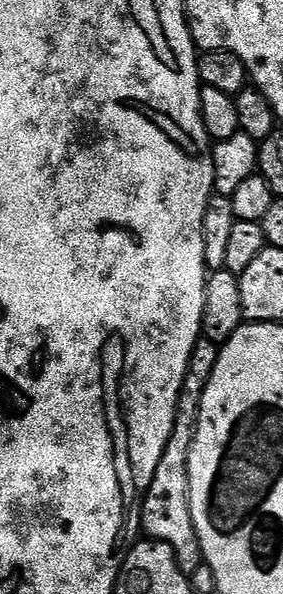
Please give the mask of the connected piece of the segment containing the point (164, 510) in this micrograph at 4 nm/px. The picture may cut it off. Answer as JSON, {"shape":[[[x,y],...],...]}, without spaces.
{"shape":[[[203,336],[199,337],[192,351],[192,359],[188,363],[188,371],[182,384],[182,394],[178,400],[178,410],[172,427],[172,435],[168,439],[168,447],[164,447],[164,455],[160,455],[156,475],[152,475],[152,483],[140,506],[141,532],[151,541],[168,543],[168,547],[172,547],[176,555],[180,571],[187,575],[194,573],[196,567],[204,563],[200,539],[196,535],[196,527],[192,523],[192,511],[190,510],[188,455],[192,447],[194,429],[198,426],[198,412],[202,396],[208,387],[208,379],[212,379],[212,371],[216,371],[219,348],[216,342]]]}

